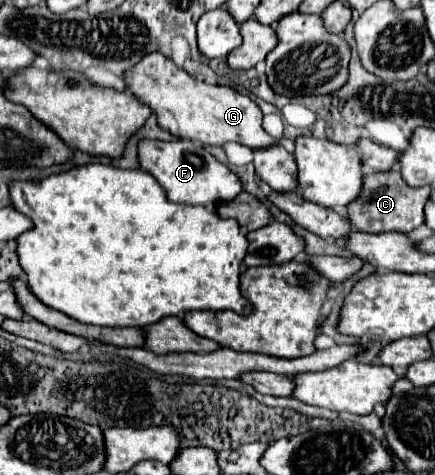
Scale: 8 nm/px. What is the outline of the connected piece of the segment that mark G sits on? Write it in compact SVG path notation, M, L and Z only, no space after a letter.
M153 52L147 54L137 66L133 66L125 80L129 82L129 92L135 94L143 104L147 104L159 118L159 126L169 130L173 136L199 142L203 146L223 146L227 142L239 142L253 150L269 148L281 142L263 130L263 114L259 106L233 88L207 84L189 76L185 70L177 68L167 56Z

